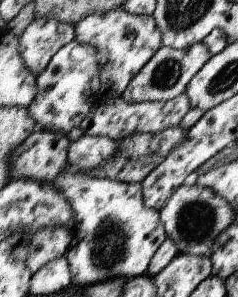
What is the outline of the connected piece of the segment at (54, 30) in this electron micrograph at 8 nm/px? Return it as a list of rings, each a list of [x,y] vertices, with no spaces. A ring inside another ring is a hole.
[[[35,17],[20,36],[20,53],[30,73],[40,75],[64,45],[75,40],[75,26],[54,17]]]

